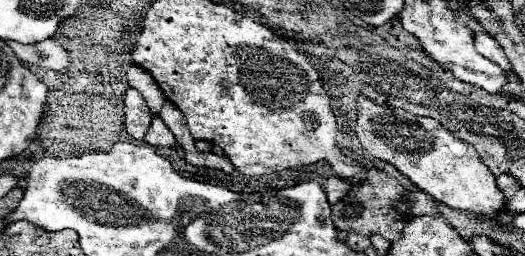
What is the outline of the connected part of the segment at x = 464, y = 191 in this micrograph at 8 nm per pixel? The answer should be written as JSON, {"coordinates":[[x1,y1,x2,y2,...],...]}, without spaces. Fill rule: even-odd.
{"coordinates":[[359,97,357,101,359,117,355,133,373,157,391,163,421,191,451,209,483,219,497,229,503,229,509,223,509,219,503,217,507,213,507,199,499,191,495,175,481,163,481,157,469,143,451,135,437,119,415,117,401,109,381,107,365,97]]}

